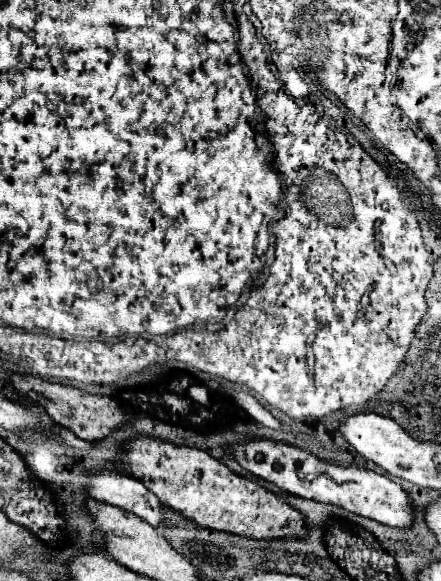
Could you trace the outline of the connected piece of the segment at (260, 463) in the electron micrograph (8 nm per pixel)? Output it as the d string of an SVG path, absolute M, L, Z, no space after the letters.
M252 440L238 446L232 446L230 452L240 462L240 466L254 476L272 482L286 494L294 494L306 500L316 500L324 504L340 506L352 514L376 520L390 528L410 528L414 524L414 506L412 498L388 476L376 474L372 470L356 466L336 466L324 460L318 460L310 452L304 452L296 446L288 446L272 440Z

